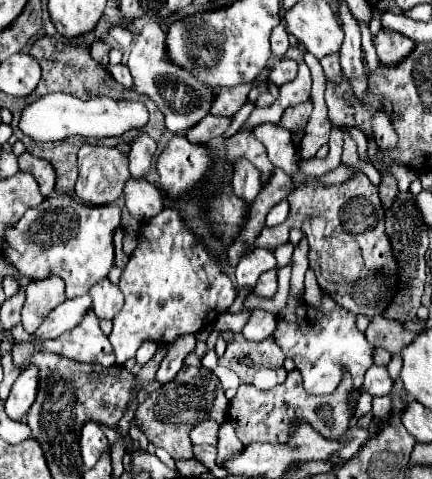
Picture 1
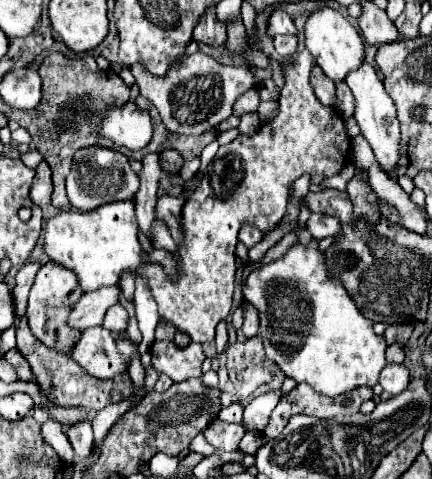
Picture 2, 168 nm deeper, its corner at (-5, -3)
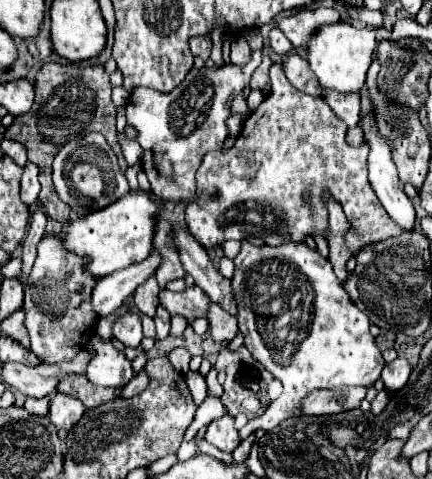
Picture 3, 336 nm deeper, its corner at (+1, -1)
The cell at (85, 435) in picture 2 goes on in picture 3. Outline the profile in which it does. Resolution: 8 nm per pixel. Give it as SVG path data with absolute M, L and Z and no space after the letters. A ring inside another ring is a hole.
M52 394L52 402L50 402L50 422L58 428L58 430L72 430L78 420L84 414L84 406L82 402L78 402L76 398L70 398L66 394Z

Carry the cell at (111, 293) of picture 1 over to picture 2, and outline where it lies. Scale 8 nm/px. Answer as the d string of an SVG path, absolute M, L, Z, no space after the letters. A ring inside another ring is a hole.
M116 304L106 312L104 328L110 332L124 332L128 328L128 320L130 320L130 316L128 316L126 308L122 304Z

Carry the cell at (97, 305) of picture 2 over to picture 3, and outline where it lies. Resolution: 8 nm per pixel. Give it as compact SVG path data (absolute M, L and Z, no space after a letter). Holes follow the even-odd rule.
M150 254L144 262L118 270L112 276L100 278L92 290L92 310L98 318L110 316L122 306L122 300L130 296L154 270L158 268L158 254Z

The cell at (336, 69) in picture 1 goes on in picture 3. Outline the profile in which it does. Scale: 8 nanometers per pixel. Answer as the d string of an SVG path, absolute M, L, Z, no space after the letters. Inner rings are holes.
M324 90L324 102L334 110L334 114L344 120L350 128L358 124L360 118L360 94L340 94L334 90Z

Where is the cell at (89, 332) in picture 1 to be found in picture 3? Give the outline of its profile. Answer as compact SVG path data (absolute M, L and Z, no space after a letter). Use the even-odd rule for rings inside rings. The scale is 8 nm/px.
M92 336L88 340L88 344L92 346L94 354L86 366L86 378L96 384L96 386L126 386L130 382L130 378L134 376L130 360L124 356L124 352L118 352L110 340L102 340L100 336Z

